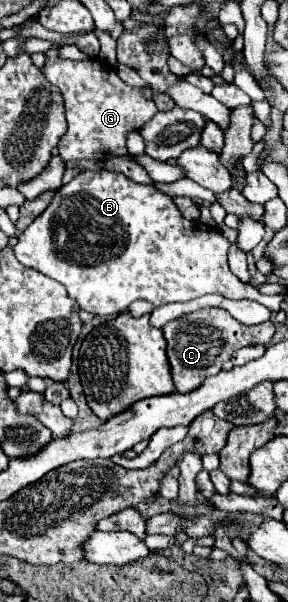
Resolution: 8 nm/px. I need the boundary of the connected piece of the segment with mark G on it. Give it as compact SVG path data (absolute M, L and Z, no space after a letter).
M50 47L46 55L44 75L60 89L66 103L68 131L62 135L58 149L64 161L74 159L108 159L114 155L126 155L126 135L142 129L142 125L158 113L154 101L146 101L140 89L130 87L118 75L110 75L110 67L96 61L72 61L62 59L60 47Z

